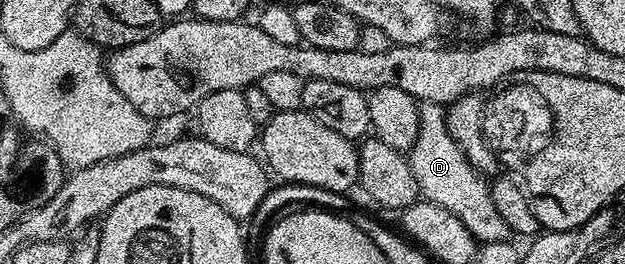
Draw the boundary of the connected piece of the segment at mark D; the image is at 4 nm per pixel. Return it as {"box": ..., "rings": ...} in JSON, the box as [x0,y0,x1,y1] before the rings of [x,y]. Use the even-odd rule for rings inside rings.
{"box":[408,102,510,243],"rings":[[[425,102],[420,109],[419,134],[408,152],[411,171],[419,186],[419,195],[427,202],[438,204],[453,212],[466,225],[479,243],[505,241],[510,234],[508,225],[492,201],[491,189],[481,184],[479,173],[469,164],[468,158],[450,136],[447,109],[433,102]]]}

